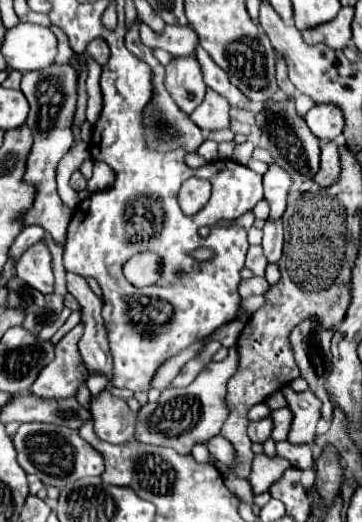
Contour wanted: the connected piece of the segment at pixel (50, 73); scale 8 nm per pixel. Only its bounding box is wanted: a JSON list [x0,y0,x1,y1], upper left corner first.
[22,65,78,247]

